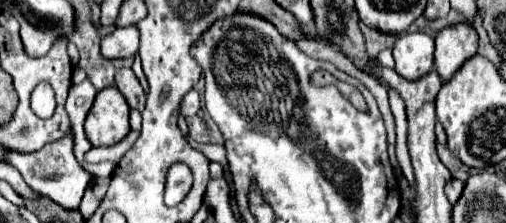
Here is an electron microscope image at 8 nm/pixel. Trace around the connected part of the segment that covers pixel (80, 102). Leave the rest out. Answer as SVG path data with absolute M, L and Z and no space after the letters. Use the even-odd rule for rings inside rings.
M86 79L82 81L80 85L74 85L68 93L68 101L66 101L66 111L70 115L70 123L72 123L72 131L74 131L74 137L76 137L76 147L74 147L74 153L76 153L76 159L82 161L84 153L92 147L84 135L84 129L82 129L82 123L84 123L84 117L86 113L90 111L92 107L92 101L96 97L96 89L94 85Z

